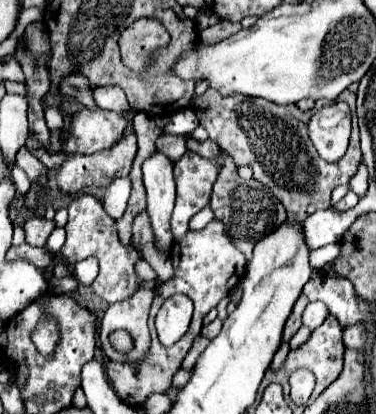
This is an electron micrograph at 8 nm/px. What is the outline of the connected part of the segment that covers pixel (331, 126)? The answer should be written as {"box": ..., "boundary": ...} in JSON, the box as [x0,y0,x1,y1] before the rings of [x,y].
{"box":[309,103,351,163],"boundary":[[[333,103],[331,107],[323,107],[319,113],[315,113],[309,121],[309,137],[313,141],[313,145],[317,147],[319,155],[333,163],[337,159],[341,159],[347,151],[347,145],[349,145],[349,135],[351,135],[351,109],[347,103]]]}

